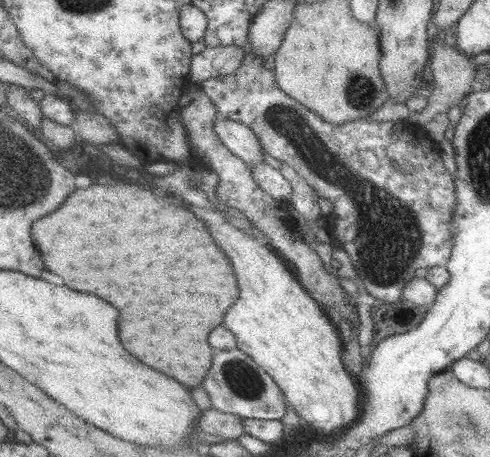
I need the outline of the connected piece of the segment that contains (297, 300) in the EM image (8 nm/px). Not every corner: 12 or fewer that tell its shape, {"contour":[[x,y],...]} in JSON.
{"contour":[[210,226],[237,348],[321,438],[362,391],[322,305],[252,235]]}

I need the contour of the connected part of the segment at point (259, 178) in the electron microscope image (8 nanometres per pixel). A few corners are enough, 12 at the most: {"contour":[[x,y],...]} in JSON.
{"contour":[[266,163],[250,166],[253,181],[276,200],[289,203],[292,187]]}

